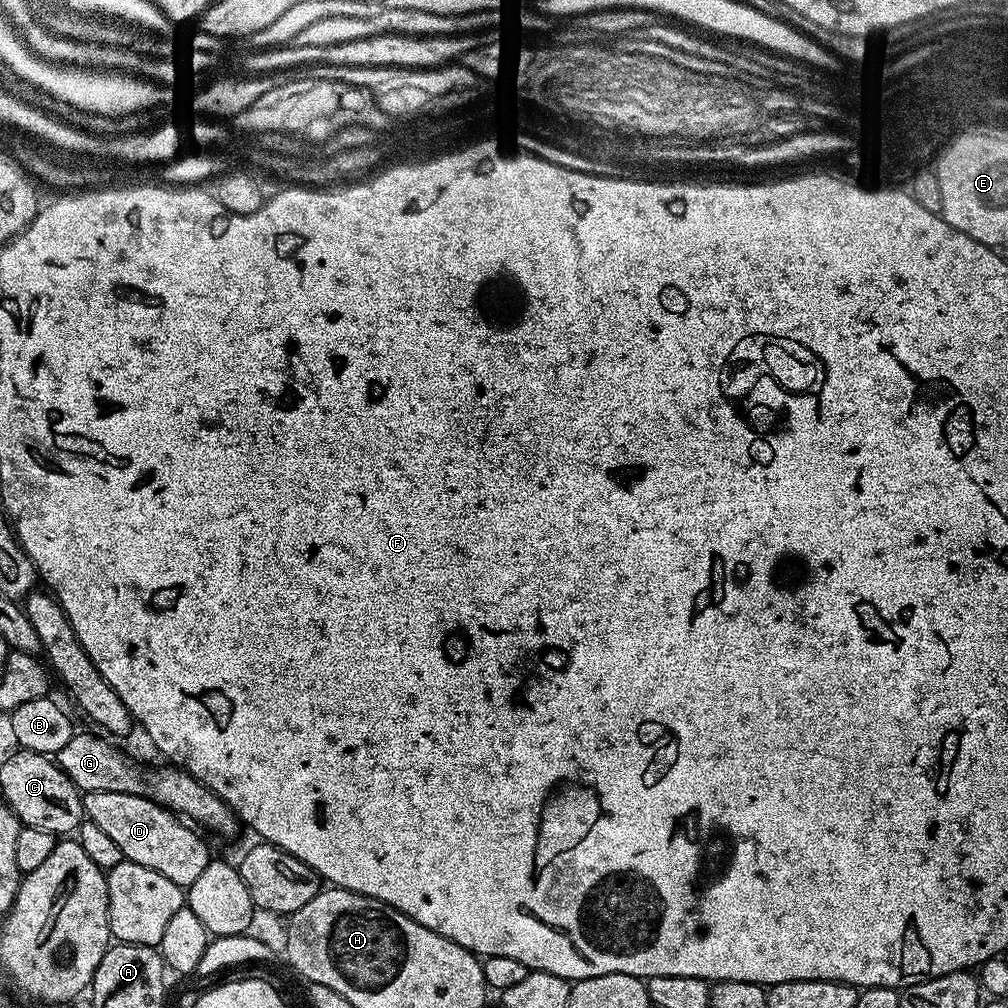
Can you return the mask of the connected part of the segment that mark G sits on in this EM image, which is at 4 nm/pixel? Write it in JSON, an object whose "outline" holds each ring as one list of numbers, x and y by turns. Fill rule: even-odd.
{"outline":[[77,731,70,738,70,742,66,742,66,746,62,746,62,750,54,754,56,765,70,778,70,782,74,782,74,786,80,789,81,793,117,792,144,796,168,809,169,812,175,812,177,816,187,818,201,829,209,828,216,836,235,834,236,828,238,829,236,813,225,800,218,798,218,794,211,792,201,780,195,780,191,774,179,766,143,768,142,765,135,764,122,749,115,748,111,744,113,743,111,739,95,731,92,732]]}

